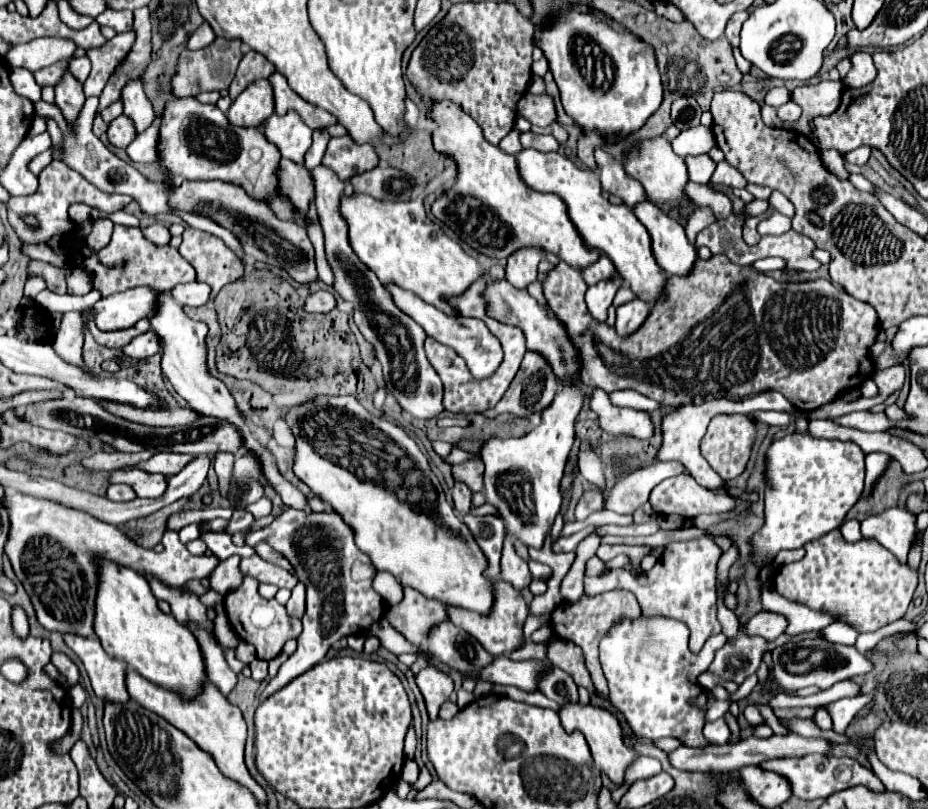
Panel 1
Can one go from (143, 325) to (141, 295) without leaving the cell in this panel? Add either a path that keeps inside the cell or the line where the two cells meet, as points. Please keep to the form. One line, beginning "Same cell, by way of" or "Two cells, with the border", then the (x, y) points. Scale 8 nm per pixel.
Two cells, with the border (94, 307), (96, 326), (100, 330), (103, 330), (104, 332), (128, 329), (132, 326), (135, 326), (140, 320), (149, 319)

